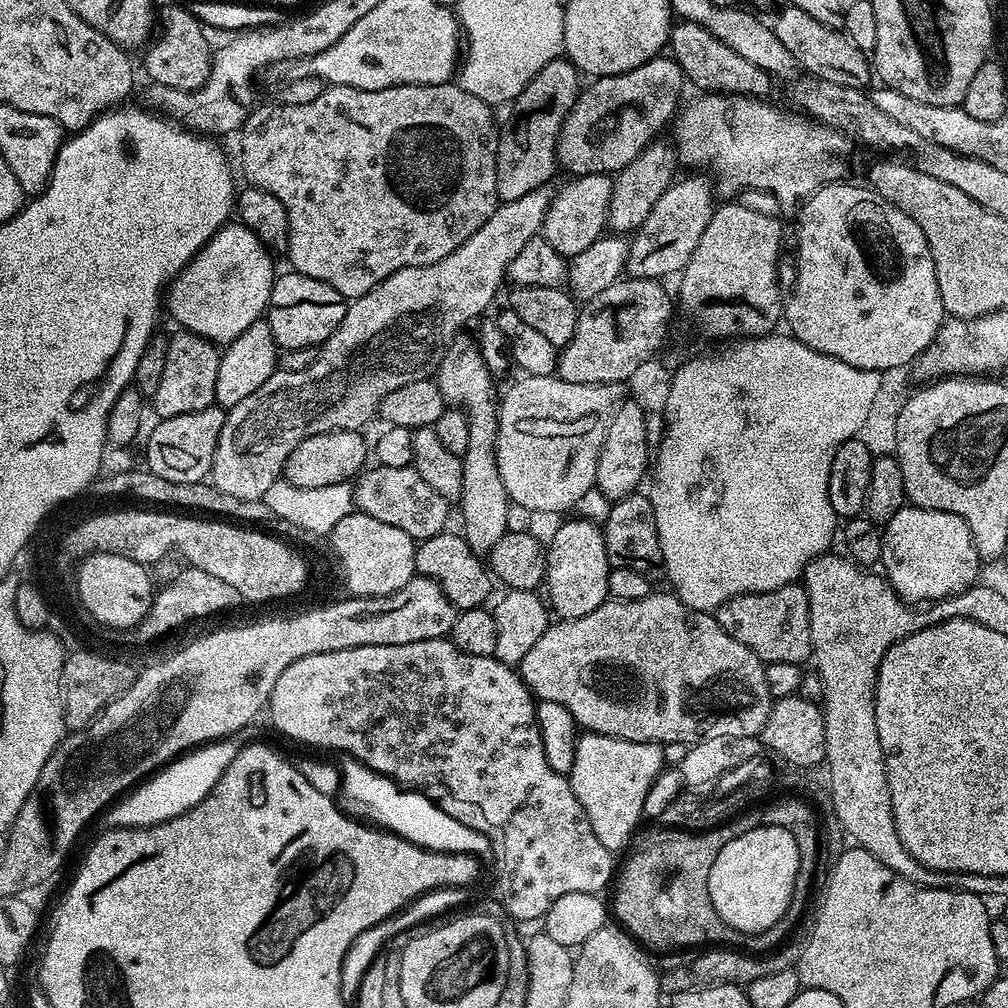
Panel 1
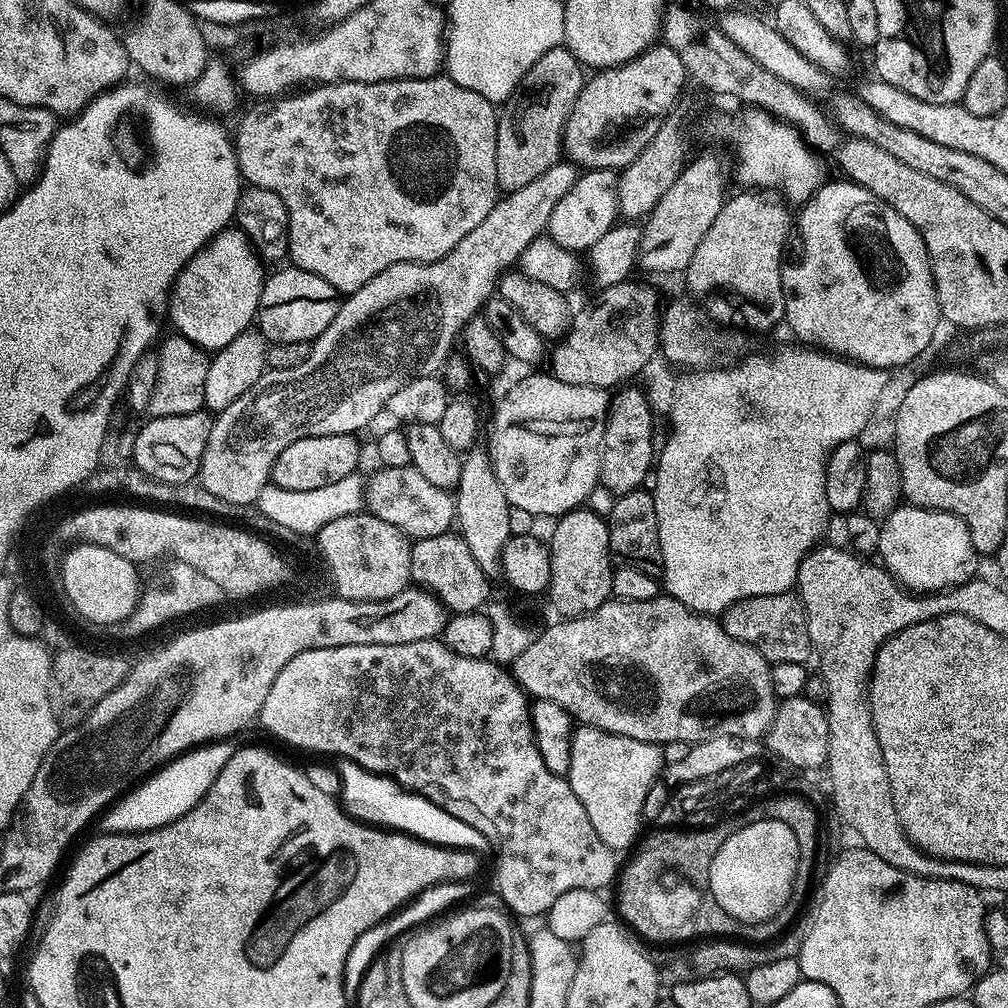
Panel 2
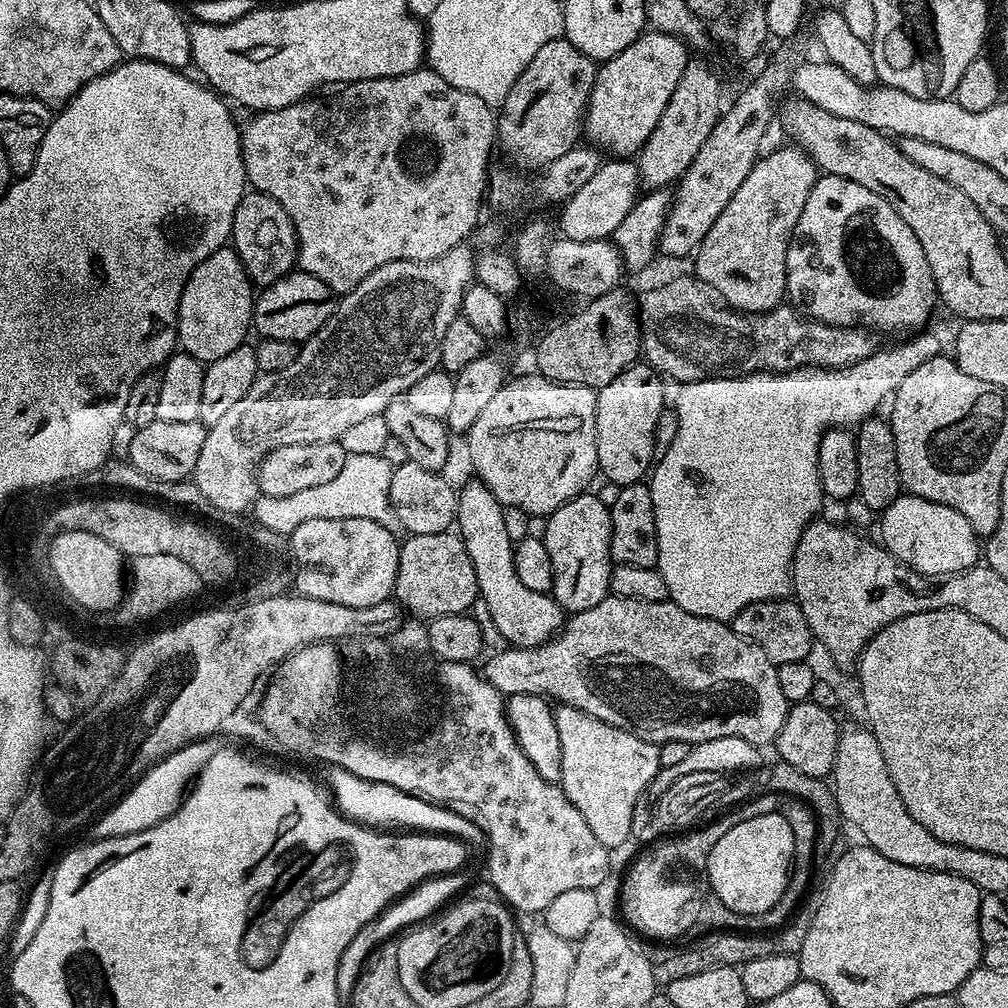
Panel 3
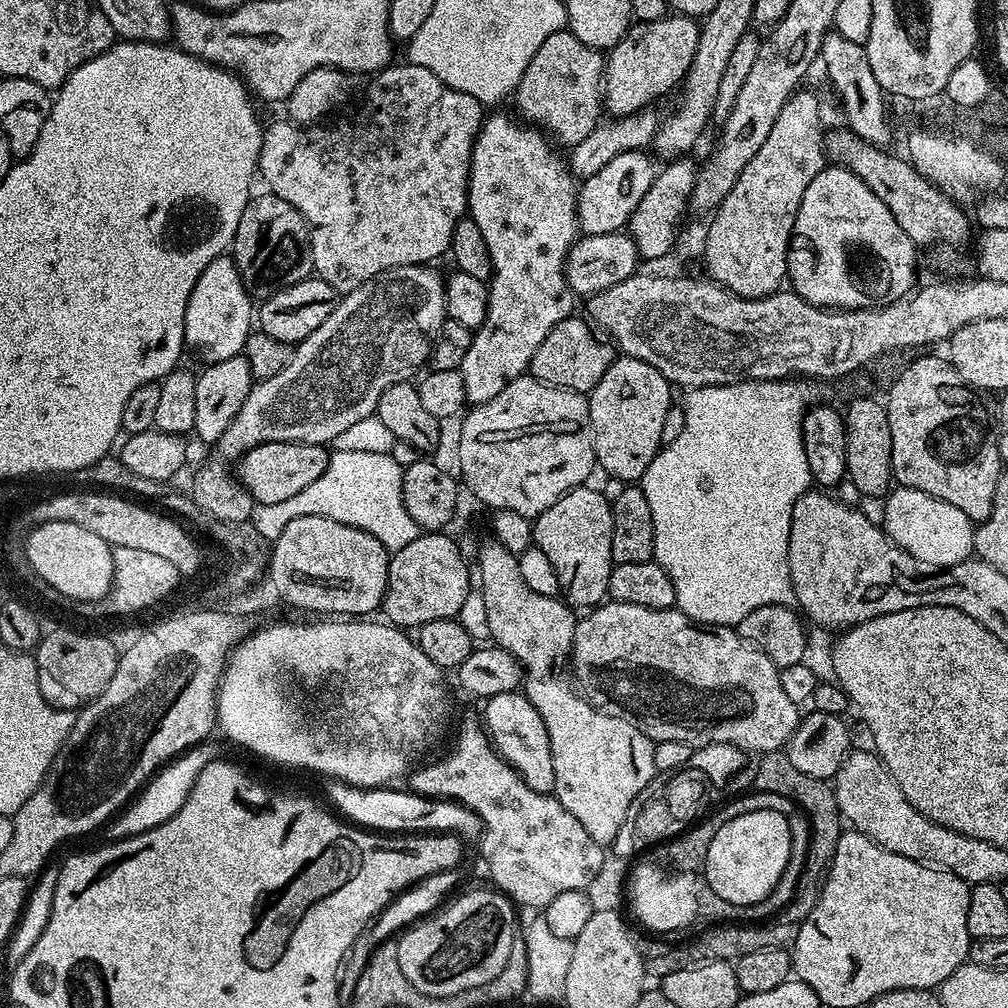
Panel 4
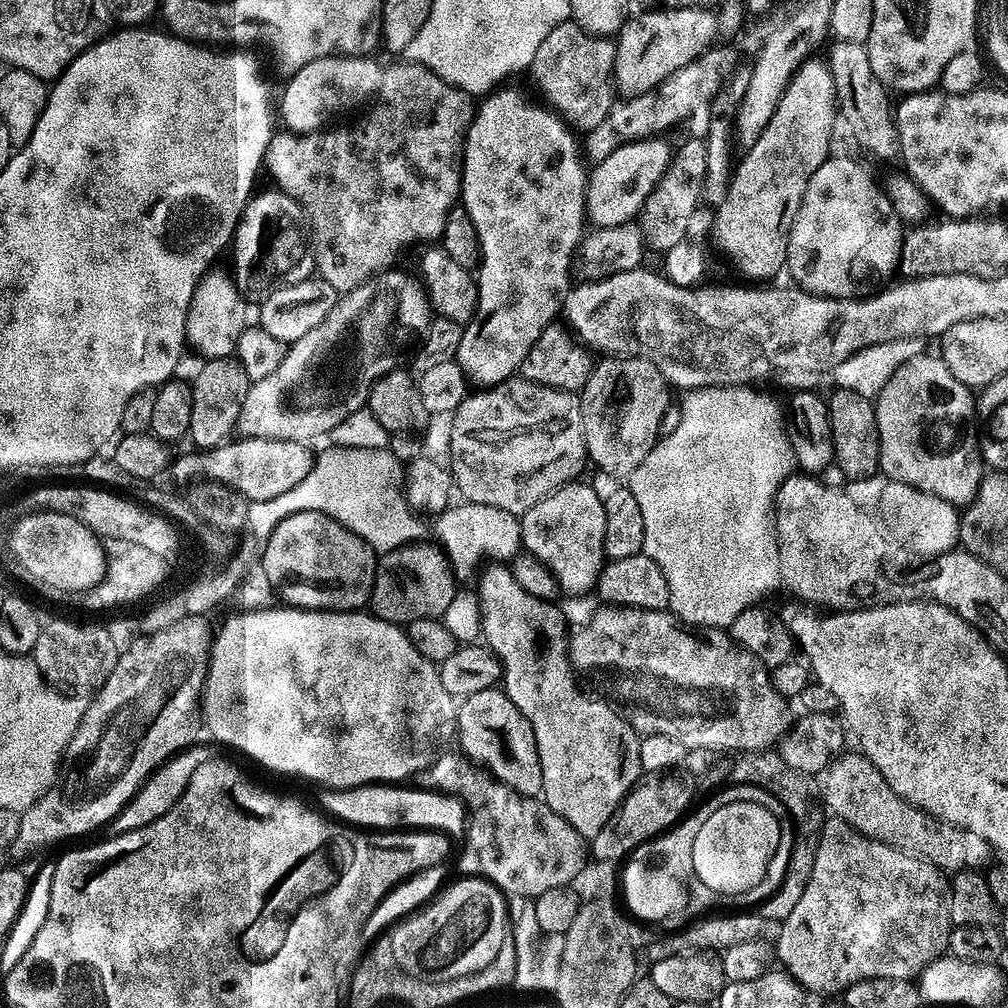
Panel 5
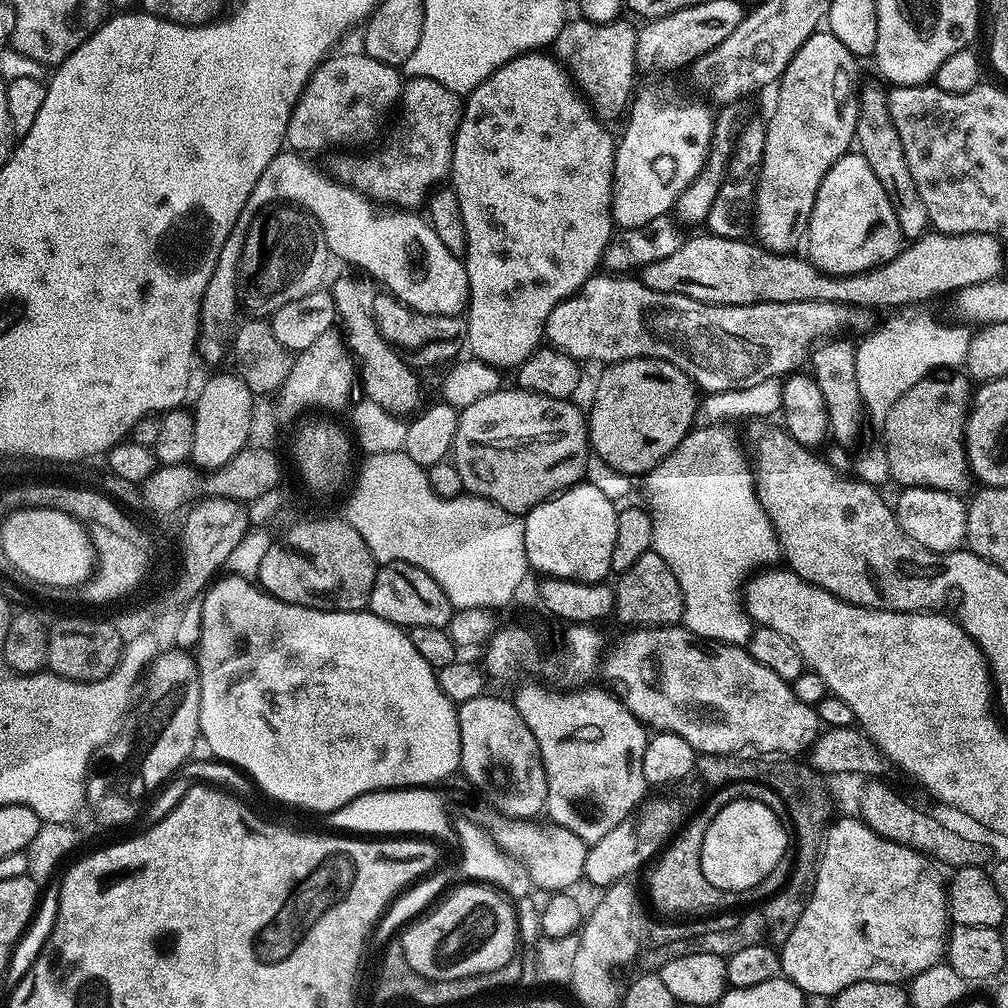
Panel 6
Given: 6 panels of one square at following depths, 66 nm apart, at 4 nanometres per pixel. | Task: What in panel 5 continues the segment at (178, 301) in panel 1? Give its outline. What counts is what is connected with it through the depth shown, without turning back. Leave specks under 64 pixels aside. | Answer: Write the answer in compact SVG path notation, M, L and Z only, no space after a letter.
M217 270L209 271L196 287L187 314L187 334L185 339L204 356L206 360L221 360L235 353L237 342L248 326L246 320L247 303L241 299L235 281Z

